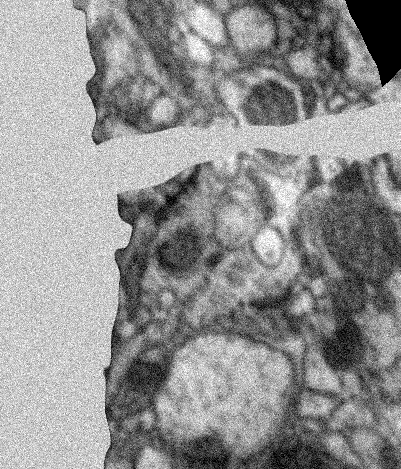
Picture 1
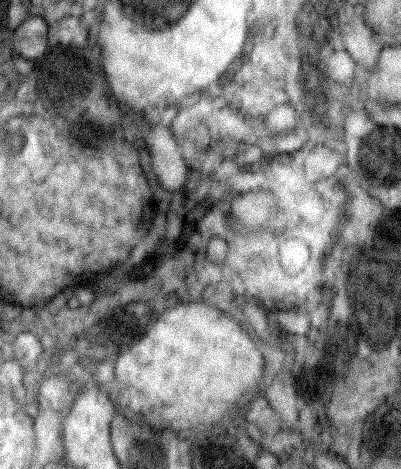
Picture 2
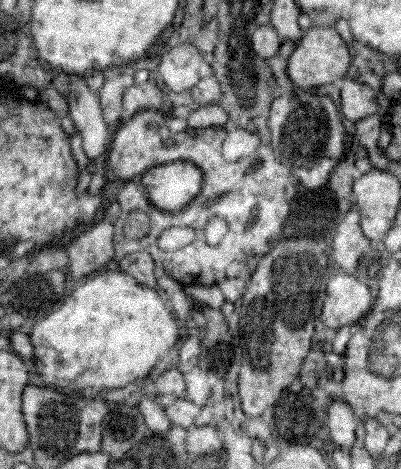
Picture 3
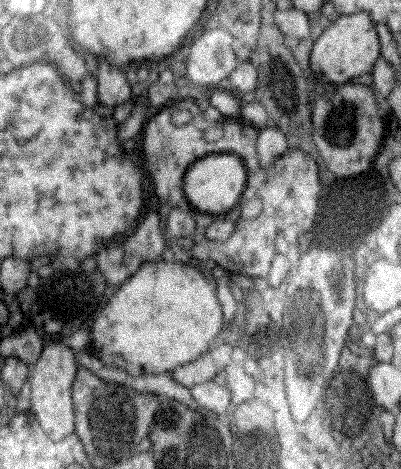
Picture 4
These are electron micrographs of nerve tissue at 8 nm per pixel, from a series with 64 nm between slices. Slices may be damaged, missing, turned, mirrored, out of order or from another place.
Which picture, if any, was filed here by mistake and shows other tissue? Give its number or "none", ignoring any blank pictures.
none

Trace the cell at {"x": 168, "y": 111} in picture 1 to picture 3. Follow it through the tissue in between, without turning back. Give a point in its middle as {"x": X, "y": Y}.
{"x": 208, "y": 91}

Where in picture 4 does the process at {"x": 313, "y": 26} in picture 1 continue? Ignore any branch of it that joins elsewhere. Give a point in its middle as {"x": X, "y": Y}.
{"x": 384, "y": 75}

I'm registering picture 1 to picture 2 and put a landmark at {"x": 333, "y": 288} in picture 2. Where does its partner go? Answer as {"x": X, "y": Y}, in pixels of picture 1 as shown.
{"x": 317, "y": 254}

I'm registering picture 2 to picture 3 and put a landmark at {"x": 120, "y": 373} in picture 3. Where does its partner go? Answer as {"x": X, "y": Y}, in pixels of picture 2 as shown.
{"x": 206, "y": 402}

